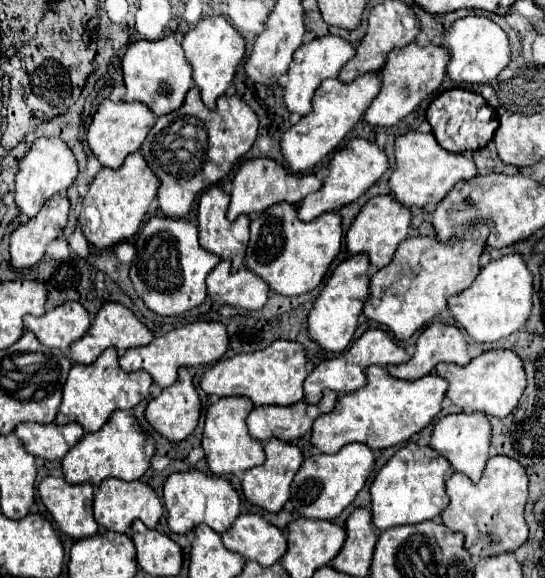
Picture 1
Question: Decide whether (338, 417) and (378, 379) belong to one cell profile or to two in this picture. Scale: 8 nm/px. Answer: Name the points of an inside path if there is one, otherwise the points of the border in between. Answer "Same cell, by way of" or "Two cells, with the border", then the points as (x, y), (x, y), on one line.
Same cell, by way of (364, 425), (366, 414), (374, 383)

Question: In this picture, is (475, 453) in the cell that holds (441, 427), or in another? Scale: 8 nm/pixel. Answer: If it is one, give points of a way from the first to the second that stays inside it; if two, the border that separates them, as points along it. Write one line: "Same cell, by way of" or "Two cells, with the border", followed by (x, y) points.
Same cell, by way of (458, 441)

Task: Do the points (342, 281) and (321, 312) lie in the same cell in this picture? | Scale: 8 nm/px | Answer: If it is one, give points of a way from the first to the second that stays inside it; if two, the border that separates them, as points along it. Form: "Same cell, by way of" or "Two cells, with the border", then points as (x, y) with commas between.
Same cell, by way of (321, 304)

